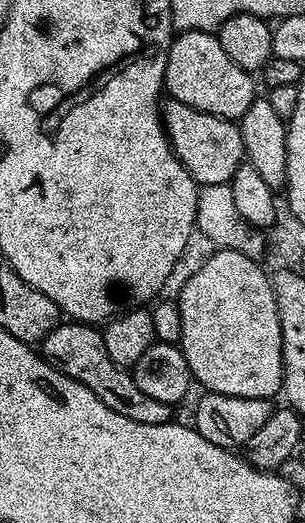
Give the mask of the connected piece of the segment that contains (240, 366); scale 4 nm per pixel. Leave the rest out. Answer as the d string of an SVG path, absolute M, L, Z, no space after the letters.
M217 250L209 254L205 263L192 277L186 286L178 294L178 306L181 313L181 337L179 346L182 348L186 361L192 370L192 378L197 384L204 386L205 392L214 395L229 395L230 397L250 397L251 399L270 399L275 400L281 394L284 386L284 350L282 349L282 329L280 328L280 318L278 309L274 301L274 293L269 276L264 275L264 271L259 262L250 257L244 256L238 251Z

